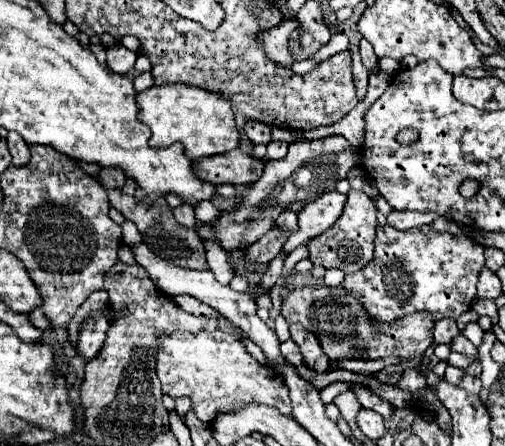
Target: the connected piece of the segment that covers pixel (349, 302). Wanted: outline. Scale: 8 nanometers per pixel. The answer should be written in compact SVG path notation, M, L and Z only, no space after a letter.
M321 283L321 285L305 285L293 289L283 297L279 315L283 315L287 323L299 323L305 329L309 329L313 335L317 335L329 361L339 361L339 359L375 361L385 357L397 357L397 359L423 357L427 347L433 343L435 321L433 317L429 317L429 313L413 313L393 323L375 325L373 321L369 321L369 315L365 313L361 301L357 301L357 297L347 293L341 285L329 287Z

